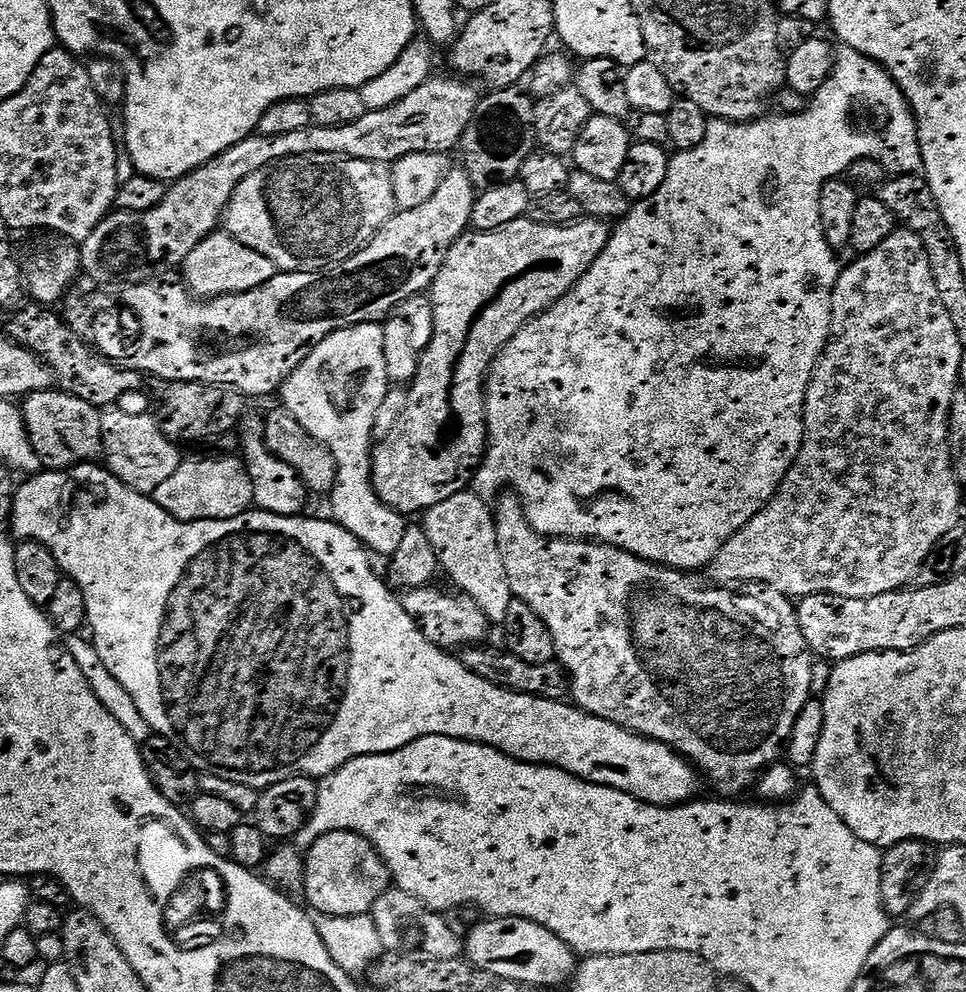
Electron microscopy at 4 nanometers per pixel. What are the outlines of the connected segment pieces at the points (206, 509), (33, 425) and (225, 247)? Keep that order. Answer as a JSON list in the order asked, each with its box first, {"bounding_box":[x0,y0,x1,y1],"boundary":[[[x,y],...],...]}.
[{"bounding_box":[154,459,253,520],"boundary":[[[185,459],[171,478],[158,486],[154,499],[162,510],[179,520],[234,520],[253,507],[252,483],[243,459]]]},{"bounding_box":[22,391,104,470],"boundary":[[[54,391],[30,393],[22,400],[25,430],[43,467],[48,470],[69,470],[77,464],[99,461],[104,450],[101,409],[70,391]]]},{"bounding_box":[182,230,278,298],"boundary":[[[218,230],[207,236],[200,245],[190,251],[189,256],[182,261],[182,268],[184,268],[182,280],[189,292],[197,298],[236,296],[239,292],[261,288],[278,275],[276,264],[270,262],[270,258],[250,250],[224,230]]]}]

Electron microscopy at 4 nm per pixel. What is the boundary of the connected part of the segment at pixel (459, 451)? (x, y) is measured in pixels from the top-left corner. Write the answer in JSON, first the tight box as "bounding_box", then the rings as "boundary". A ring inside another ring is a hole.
{"bounding_box":[372,218,609,514],"boundary":[[[525,218],[515,220],[501,232],[469,231],[452,244],[442,270],[430,289],[432,341],[419,357],[419,368],[408,388],[408,401],[396,425],[380,445],[375,445],[376,453],[372,456],[372,484],[378,498],[387,507],[401,514],[423,514],[429,508],[438,506],[438,502],[446,502],[446,498],[465,491],[484,459],[488,447],[488,409],[486,400],[476,400],[476,384],[486,384],[486,378],[480,375],[480,368],[486,368],[484,356],[488,356],[488,352],[484,352],[484,340],[480,340],[480,336],[472,336],[472,340],[468,340],[468,324],[472,324],[476,308],[480,308],[480,304],[484,304],[484,300],[488,300],[488,296],[492,296],[492,292],[496,292],[504,280],[548,280],[548,300],[552,300],[552,296],[562,299],[560,292],[567,296],[577,282],[588,275],[590,266],[608,245],[609,235],[609,225],[602,220],[584,218],[577,223],[561,226],[538,224],[531,218]],[[456,356],[468,356],[468,364],[460,368],[460,364],[456,364]],[[452,384],[456,384],[460,392],[452,392]],[[452,396],[468,396],[468,400],[456,400],[456,404],[452,404]]]}

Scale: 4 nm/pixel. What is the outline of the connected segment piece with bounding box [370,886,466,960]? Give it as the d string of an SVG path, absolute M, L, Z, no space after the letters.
M392 886L378 898L371 910L374 926L378 926L380 947L384 952L403 953L407 944L416 944L420 940L419 951L435 960L458 960L465 951L466 944L454 929L448 925L449 917L430 908L425 908L420 901L415 900L401 888Z

